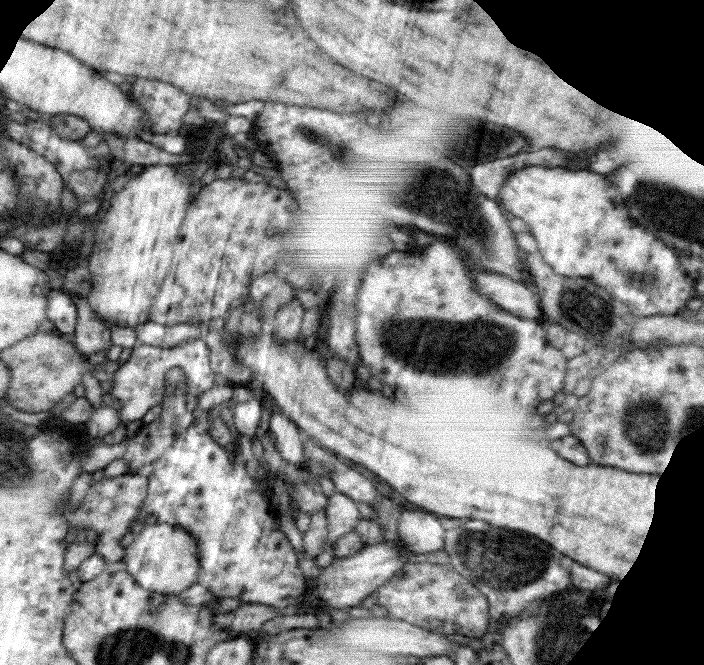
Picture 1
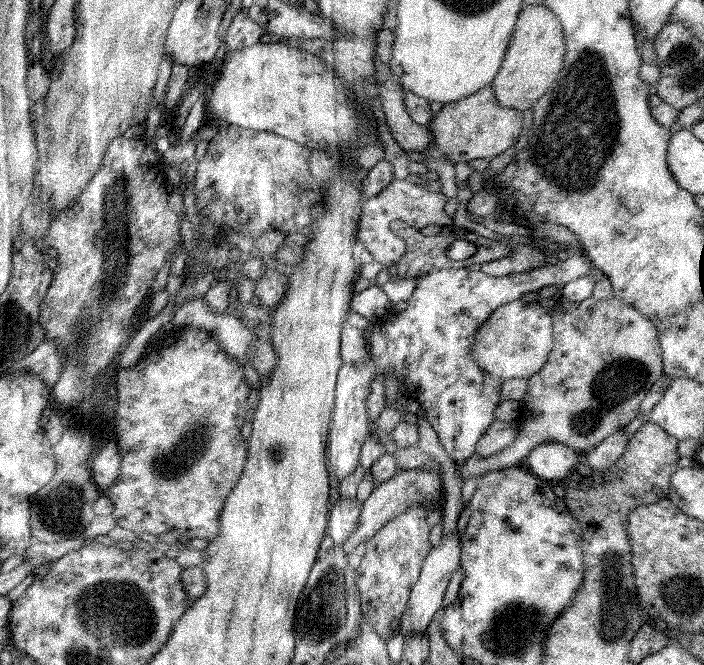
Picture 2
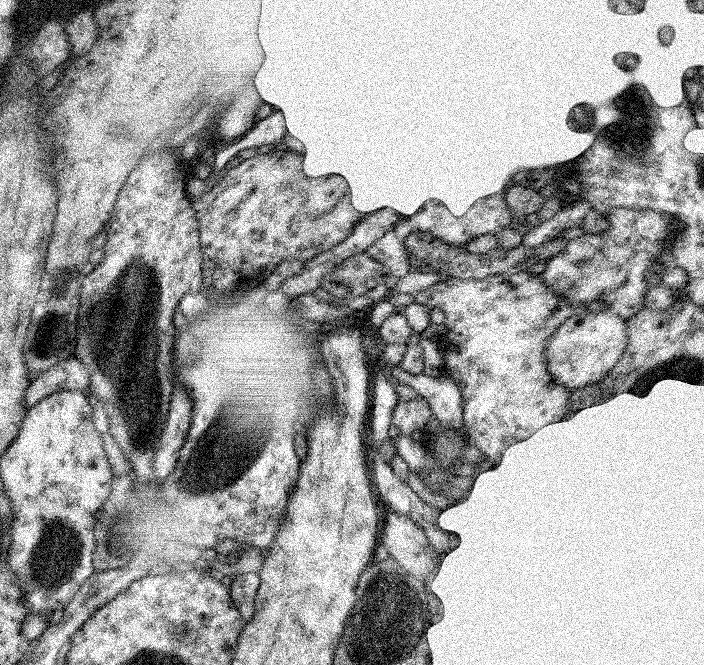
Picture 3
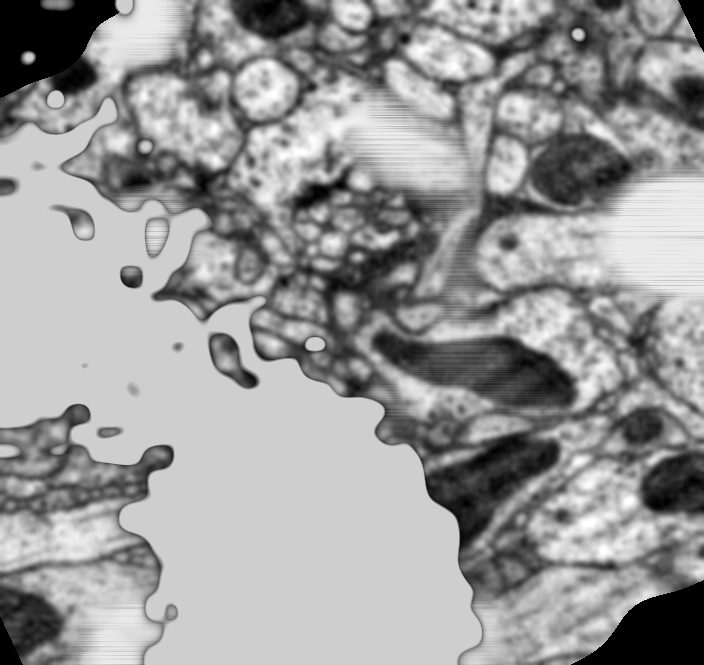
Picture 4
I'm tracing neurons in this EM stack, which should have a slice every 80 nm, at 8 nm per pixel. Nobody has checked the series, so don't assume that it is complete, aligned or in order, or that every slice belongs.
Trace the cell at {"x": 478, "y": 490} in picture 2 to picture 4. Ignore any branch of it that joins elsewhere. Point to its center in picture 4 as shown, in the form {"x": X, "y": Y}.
{"x": 491, "y": 12}

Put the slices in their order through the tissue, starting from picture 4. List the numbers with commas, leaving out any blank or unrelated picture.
4, 3, 1, 2

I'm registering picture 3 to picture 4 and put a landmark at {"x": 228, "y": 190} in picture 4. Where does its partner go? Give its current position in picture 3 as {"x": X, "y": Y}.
{"x": 518, "y": 265}

